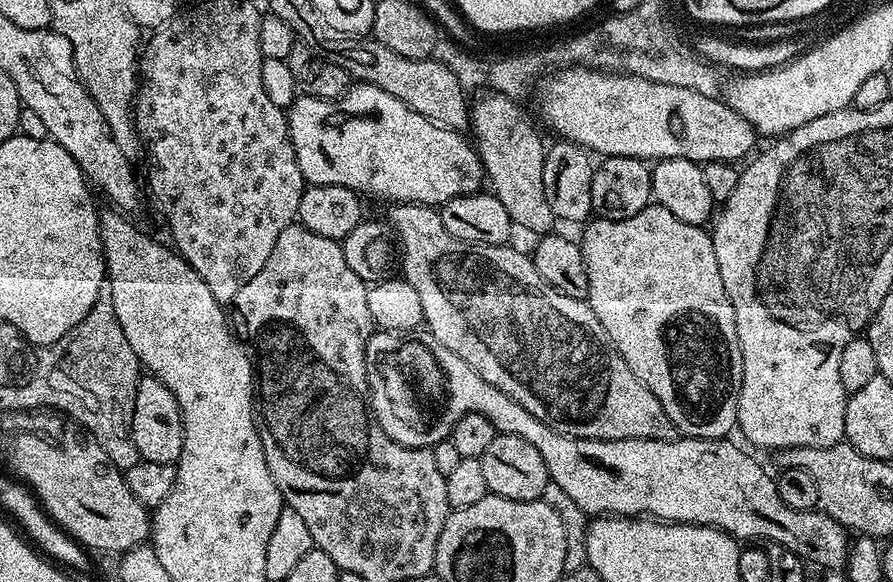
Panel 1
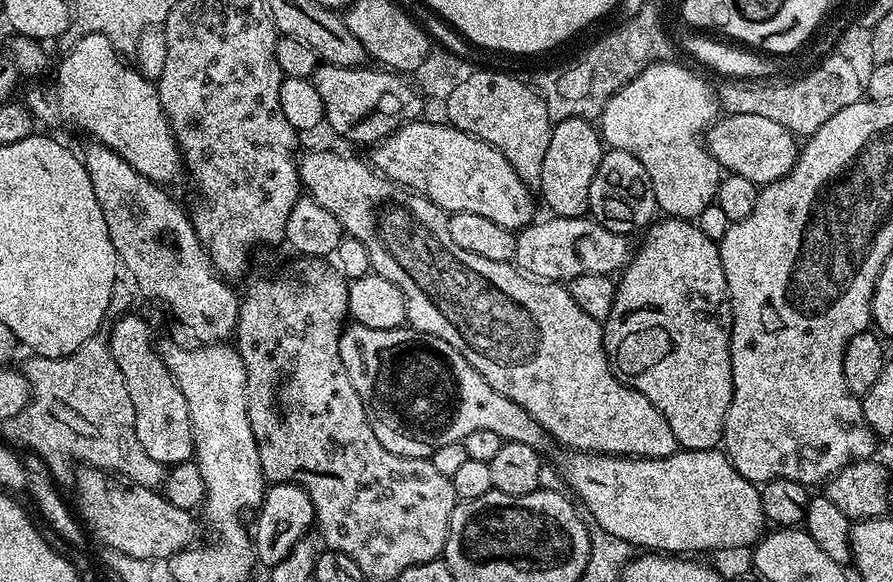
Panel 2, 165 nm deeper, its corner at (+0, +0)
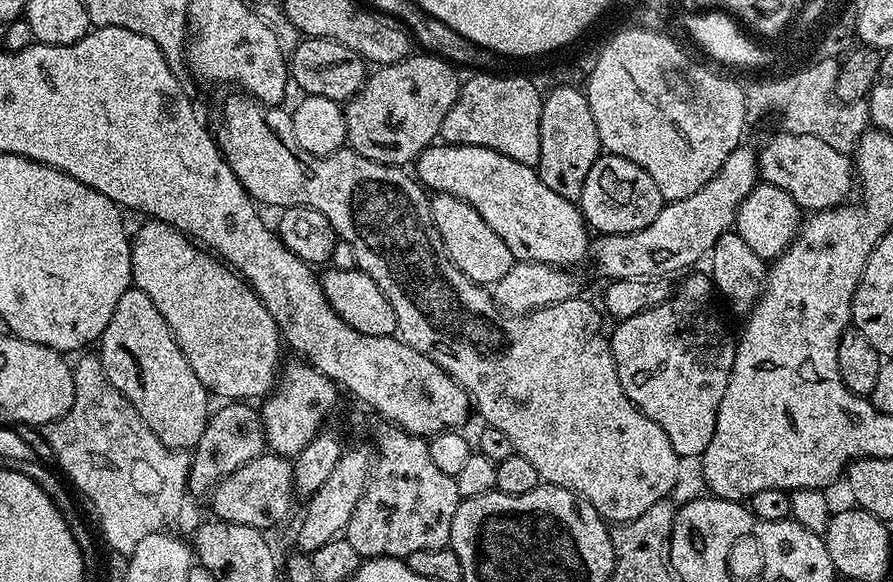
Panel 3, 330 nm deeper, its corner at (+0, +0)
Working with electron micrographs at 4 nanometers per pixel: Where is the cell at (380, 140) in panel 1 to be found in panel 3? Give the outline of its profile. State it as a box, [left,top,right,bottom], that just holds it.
[414,143,590,269]

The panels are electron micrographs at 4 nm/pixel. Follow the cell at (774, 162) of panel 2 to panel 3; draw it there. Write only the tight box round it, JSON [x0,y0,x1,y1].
[758,130,854,213]

